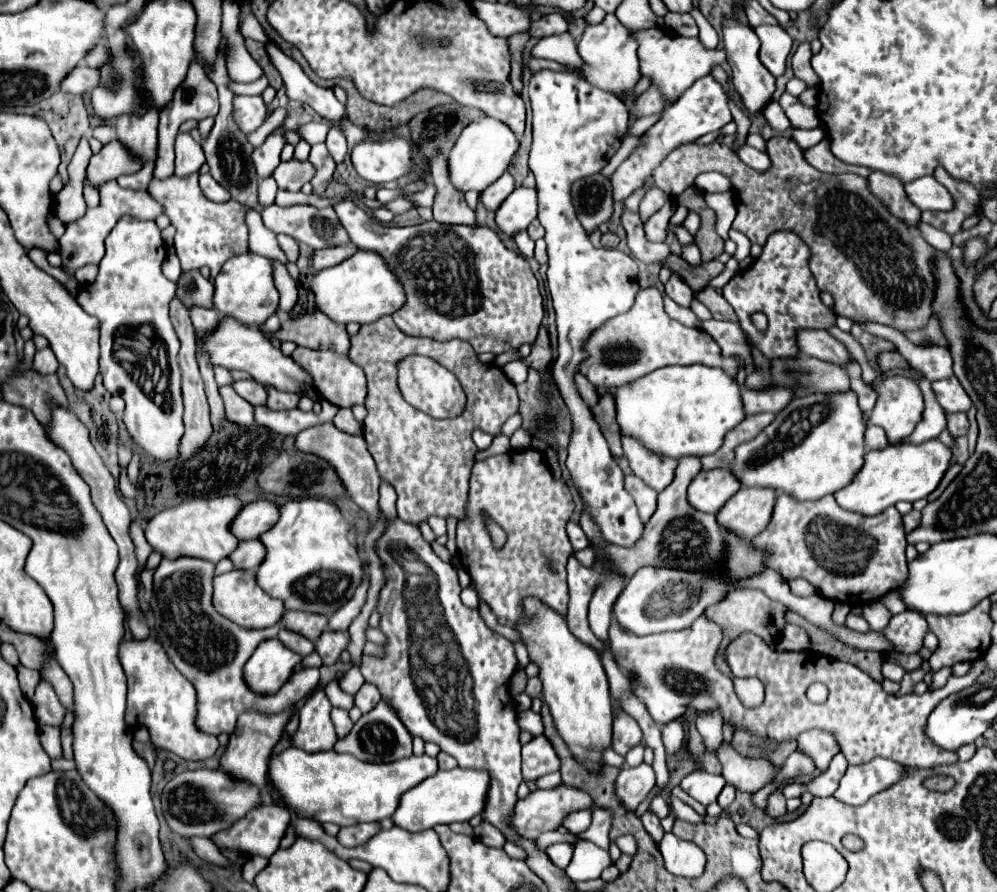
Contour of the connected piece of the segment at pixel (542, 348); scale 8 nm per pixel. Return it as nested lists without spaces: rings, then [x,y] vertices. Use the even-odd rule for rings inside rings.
[[[542,327],[540,333],[538,333],[538,339],[536,343],[532,345],[532,353],[524,359],[524,363],[532,369],[538,369],[538,371],[544,371],[548,369],[548,363],[550,363],[550,339],[548,339],[548,331]]]

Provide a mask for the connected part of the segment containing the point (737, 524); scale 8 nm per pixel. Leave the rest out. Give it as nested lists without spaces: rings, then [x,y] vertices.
[[[742,487],[716,515],[718,525],[722,525],[724,529],[732,529],[732,533],[736,533],[738,537],[748,537],[754,539],[772,519],[772,511],[774,511],[774,503],[776,503],[776,491],[774,489],[766,489],[766,487]]]

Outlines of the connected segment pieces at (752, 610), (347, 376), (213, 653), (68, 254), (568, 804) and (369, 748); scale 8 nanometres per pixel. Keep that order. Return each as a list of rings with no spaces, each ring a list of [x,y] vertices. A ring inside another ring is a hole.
[[[736,589],[722,603],[714,605],[712,609],[708,609],[706,611],[706,617],[710,621],[714,621],[716,625],[722,627],[724,645],[732,643],[742,633],[754,633],[754,635],[762,637],[768,645],[774,645],[776,639],[778,639],[778,635],[782,633],[782,629],[786,625],[786,619],[784,619],[786,611],[788,611],[788,607],[784,607],[782,603],[770,599],[760,589]]]
[[[296,347],[290,357],[312,377],[312,385],[322,399],[330,401],[336,407],[364,405],[366,377],[364,371],[356,363],[352,363],[348,355],[338,355],[334,351],[308,351],[304,347]]]
[[[198,557],[166,559],[154,573],[154,595],[150,607],[156,619],[156,633],[164,645],[170,661],[196,689],[196,727],[208,735],[232,733],[236,719],[246,709],[260,709],[262,713],[278,713],[292,703],[306,699],[318,685],[320,671],[294,671],[288,681],[274,695],[258,695],[244,681],[244,663],[254,649],[278,635],[278,625],[264,629],[240,627],[222,617],[212,605],[212,579],[216,565]]]
[[[108,181],[100,187],[100,205],[94,209],[88,209],[86,215],[70,225],[66,225],[66,233],[60,237],[60,255],[62,255],[62,267],[70,275],[74,275],[76,269],[94,263],[98,265],[104,257],[104,239],[116,225],[116,221],[122,215],[132,215],[138,219],[156,219],[158,215],[164,213],[164,207],[146,191],[132,191],[132,189],[122,189],[116,181]]]
[[[560,785],[556,789],[550,791],[534,791],[530,793],[526,799],[518,799],[514,805],[514,811],[508,819],[508,825],[514,829],[514,833],[522,839],[536,839],[540,833],[544,831],[554,831],[558,825],[562,825],[562,819],[570,813],[570,811],[578,811],[578,809],[590,809],[592,801],[588,799],[588,793],[580,791],[580,789],[568,789],[566,785]]]
[[[384,699],[362,719],[354,725],[348,737],[338,739],[336,745],[332,747],[336,753],[350,753],[360,761],[372,761],[372,763],[388,763],[388,761],[398,761],[404,757],[412,755],[412,735],[400,721],[398,713],[388,705]]]

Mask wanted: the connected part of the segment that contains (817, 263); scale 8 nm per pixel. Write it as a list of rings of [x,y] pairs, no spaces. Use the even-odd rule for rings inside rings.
[[[778,135],[768,141],[768,155],[772,159],[772,169],[768,173],[756,173],[754,169],[746,167],[740,157],[726,149],[724,143],[714,141],[710,145],[696,145],[686,143],[676,147],[664,163],[654,169],[654,185],[660,187],[668,197],[678,197],[684,189],[694,185],[694,179],[706,171],[718,171],[732,181],[734,201],[738,207],[738,215],[732,223],[734,229],[744,233],[752,243],[762,245],[770,233],[788,229],[798,233],[806,245],[810,245],[812,261],[810,269],[818,281],[822,291],[834,295],[834,311],[842,317],[848,317],[856,323],[874,321],[898,331],[916,331],[926,327],[932,317],[932,301],[936,293],[936,277],[932,273],[936,249],[924,241],[918,227],[908,227],[904,221],[894,217],[888,207],[872,195],[868,189],[868,181],[858,175],[826,175],[812,165],[806,163],[802,147],[788,135]]]

